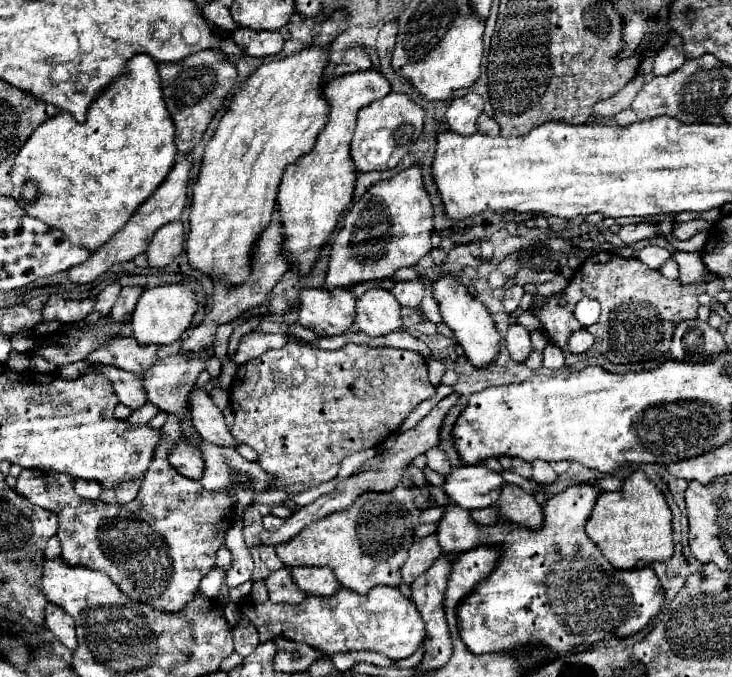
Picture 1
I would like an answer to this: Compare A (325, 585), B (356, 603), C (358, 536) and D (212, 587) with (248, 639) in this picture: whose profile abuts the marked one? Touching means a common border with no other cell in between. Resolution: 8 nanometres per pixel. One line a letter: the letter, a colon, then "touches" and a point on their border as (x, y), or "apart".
A: apart
B: touches (257, 633)
C: apart
D: apart

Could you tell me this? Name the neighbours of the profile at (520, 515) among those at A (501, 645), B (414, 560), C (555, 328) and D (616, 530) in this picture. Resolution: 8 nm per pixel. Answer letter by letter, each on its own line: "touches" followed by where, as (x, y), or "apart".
A: touches (528, 526)
B: apart
C: apart
D: apart

